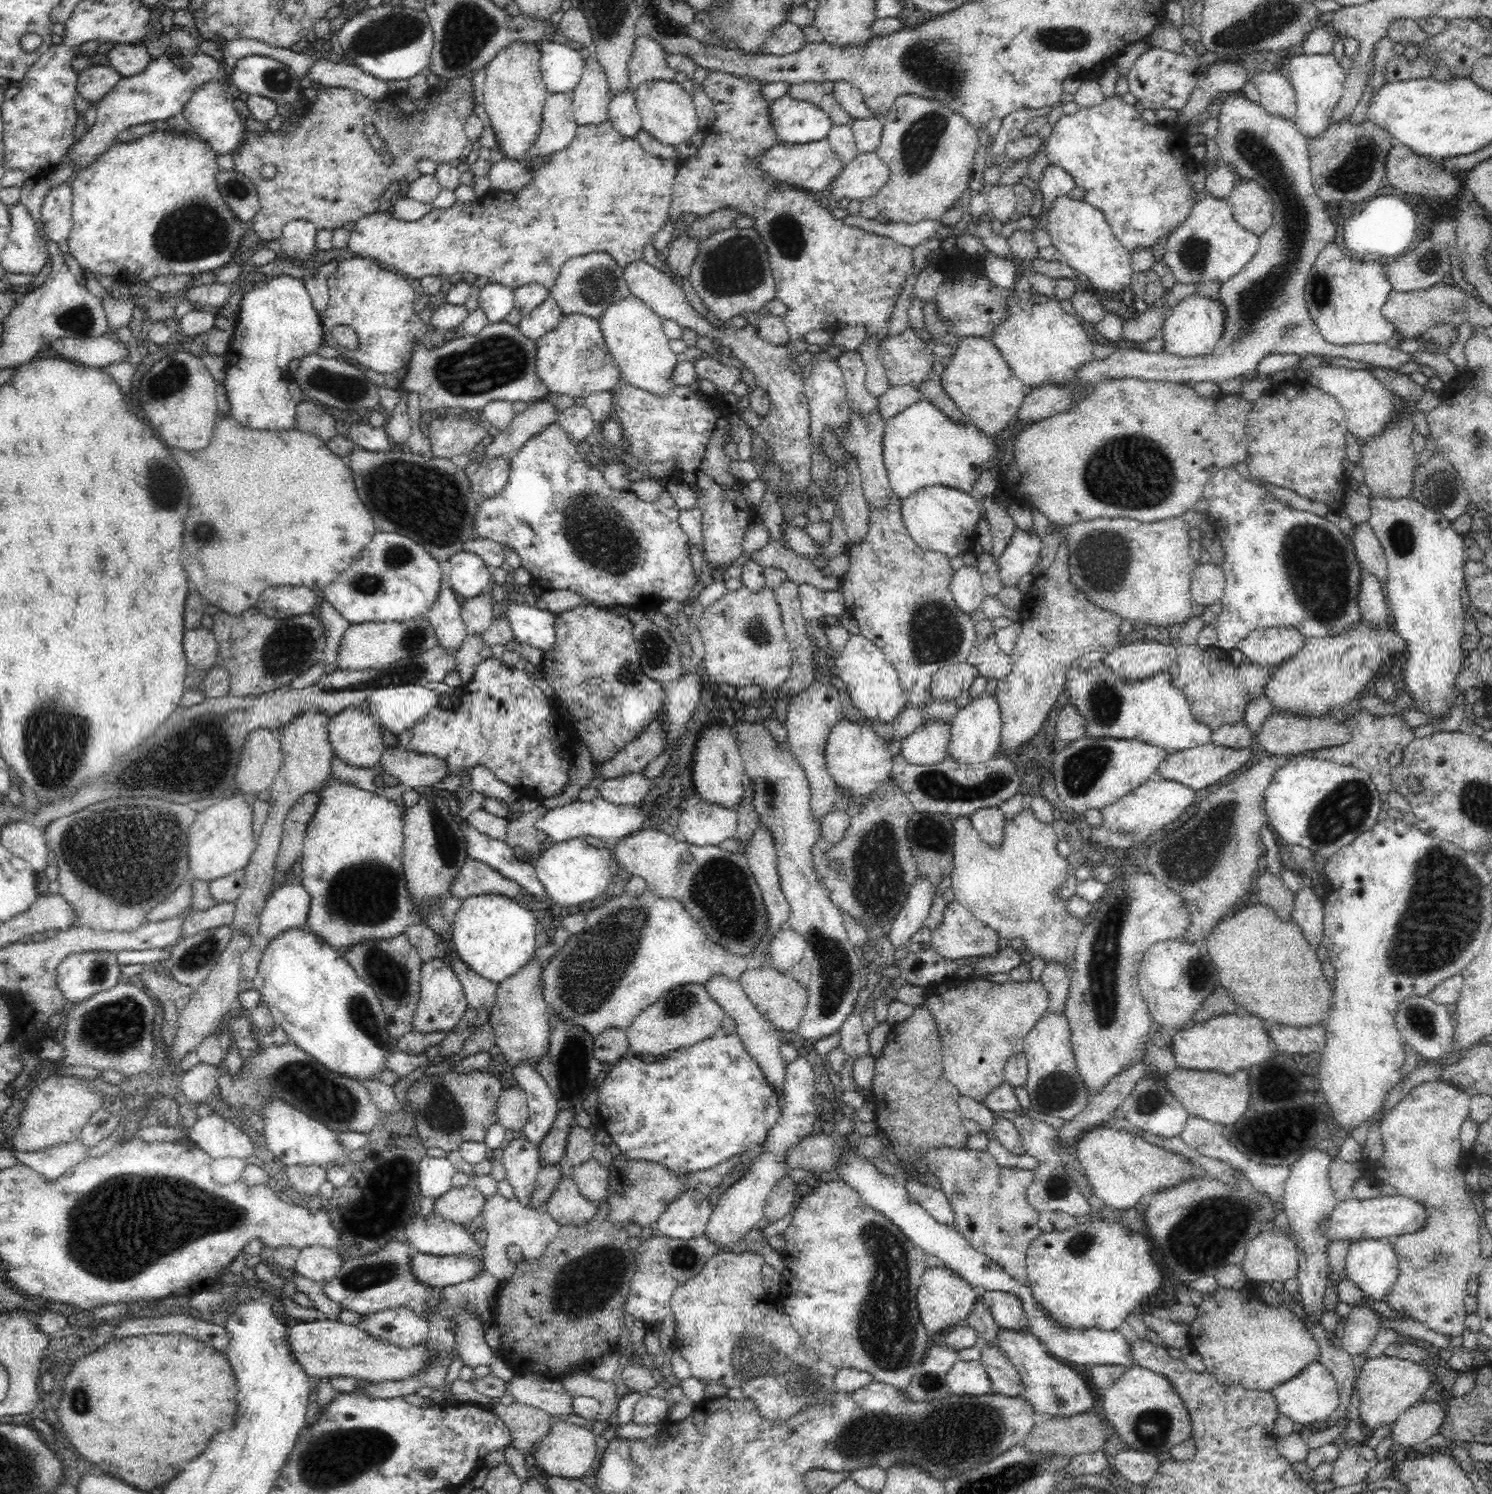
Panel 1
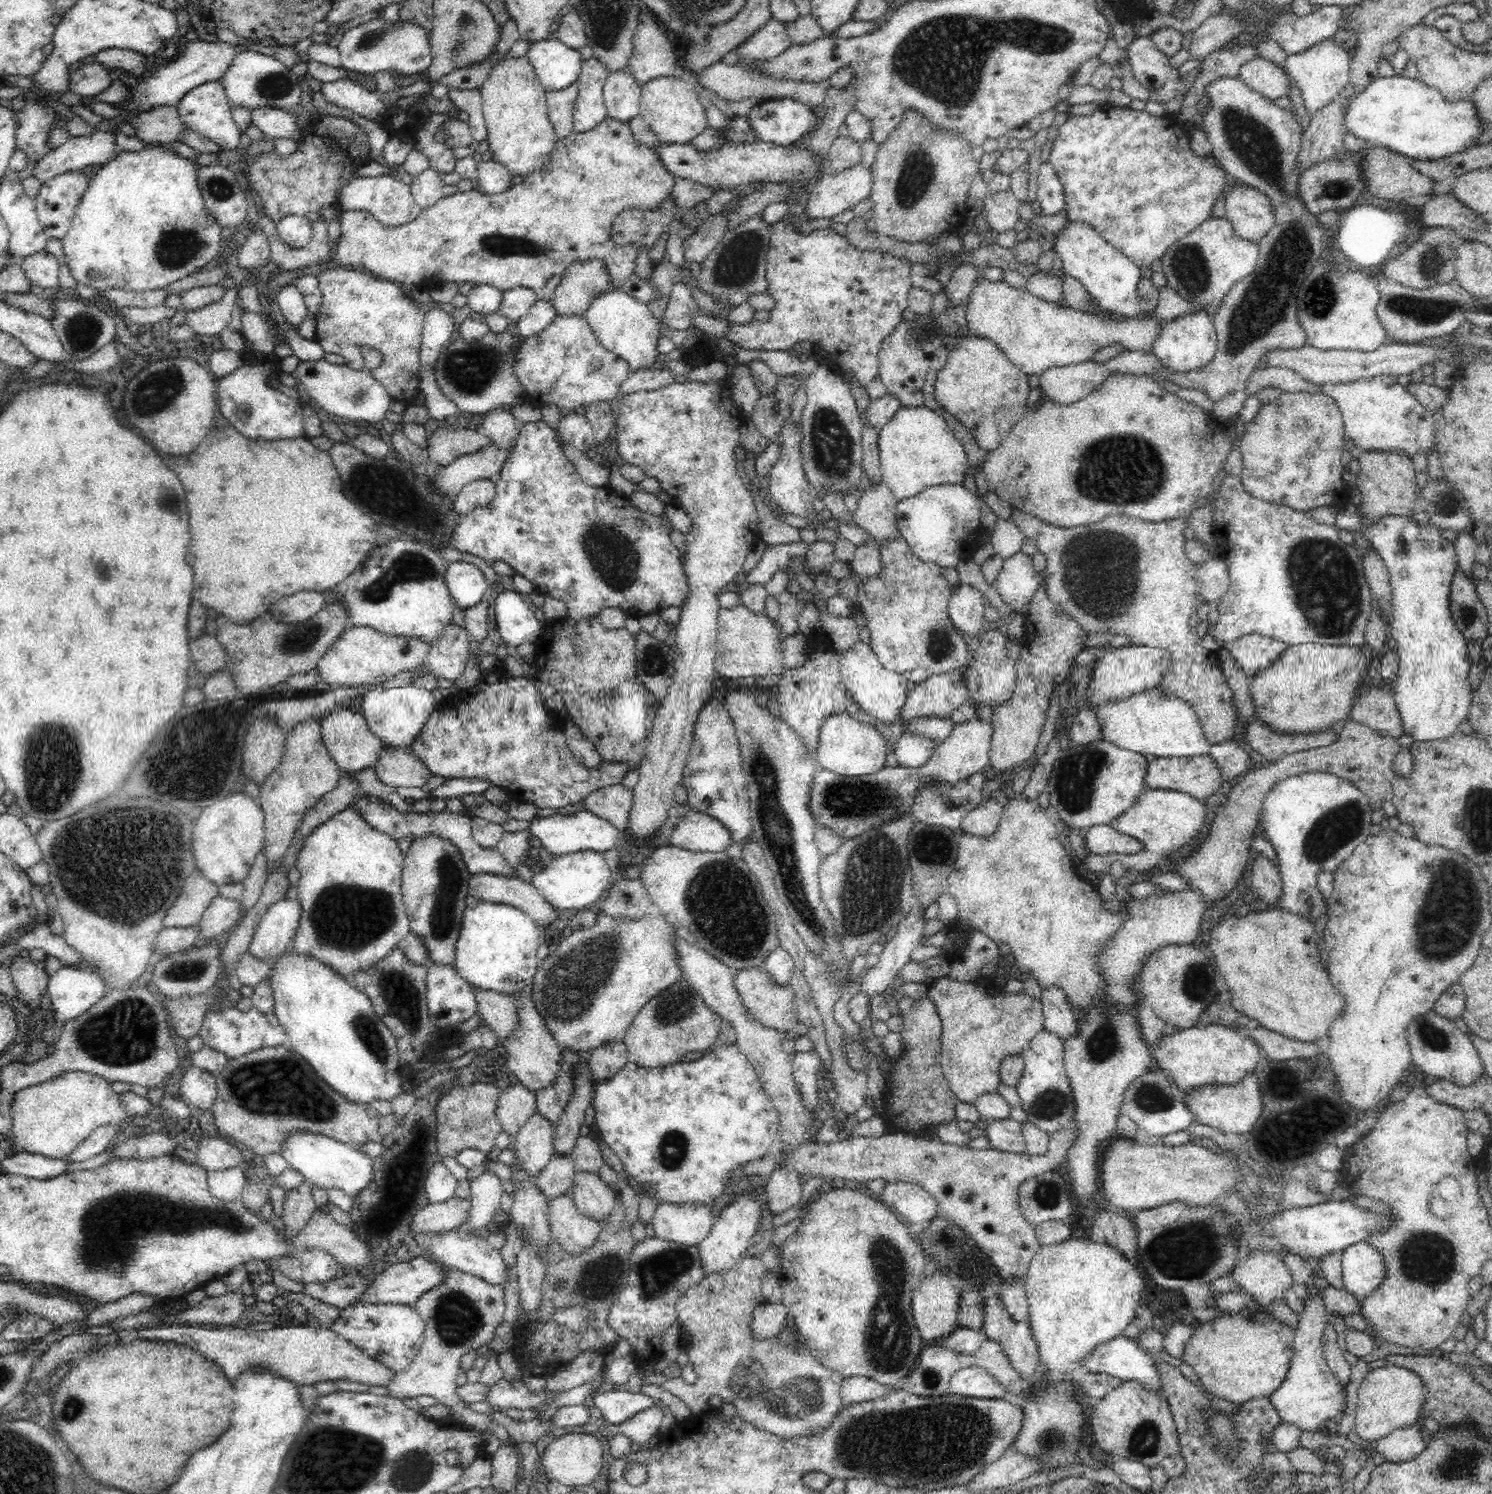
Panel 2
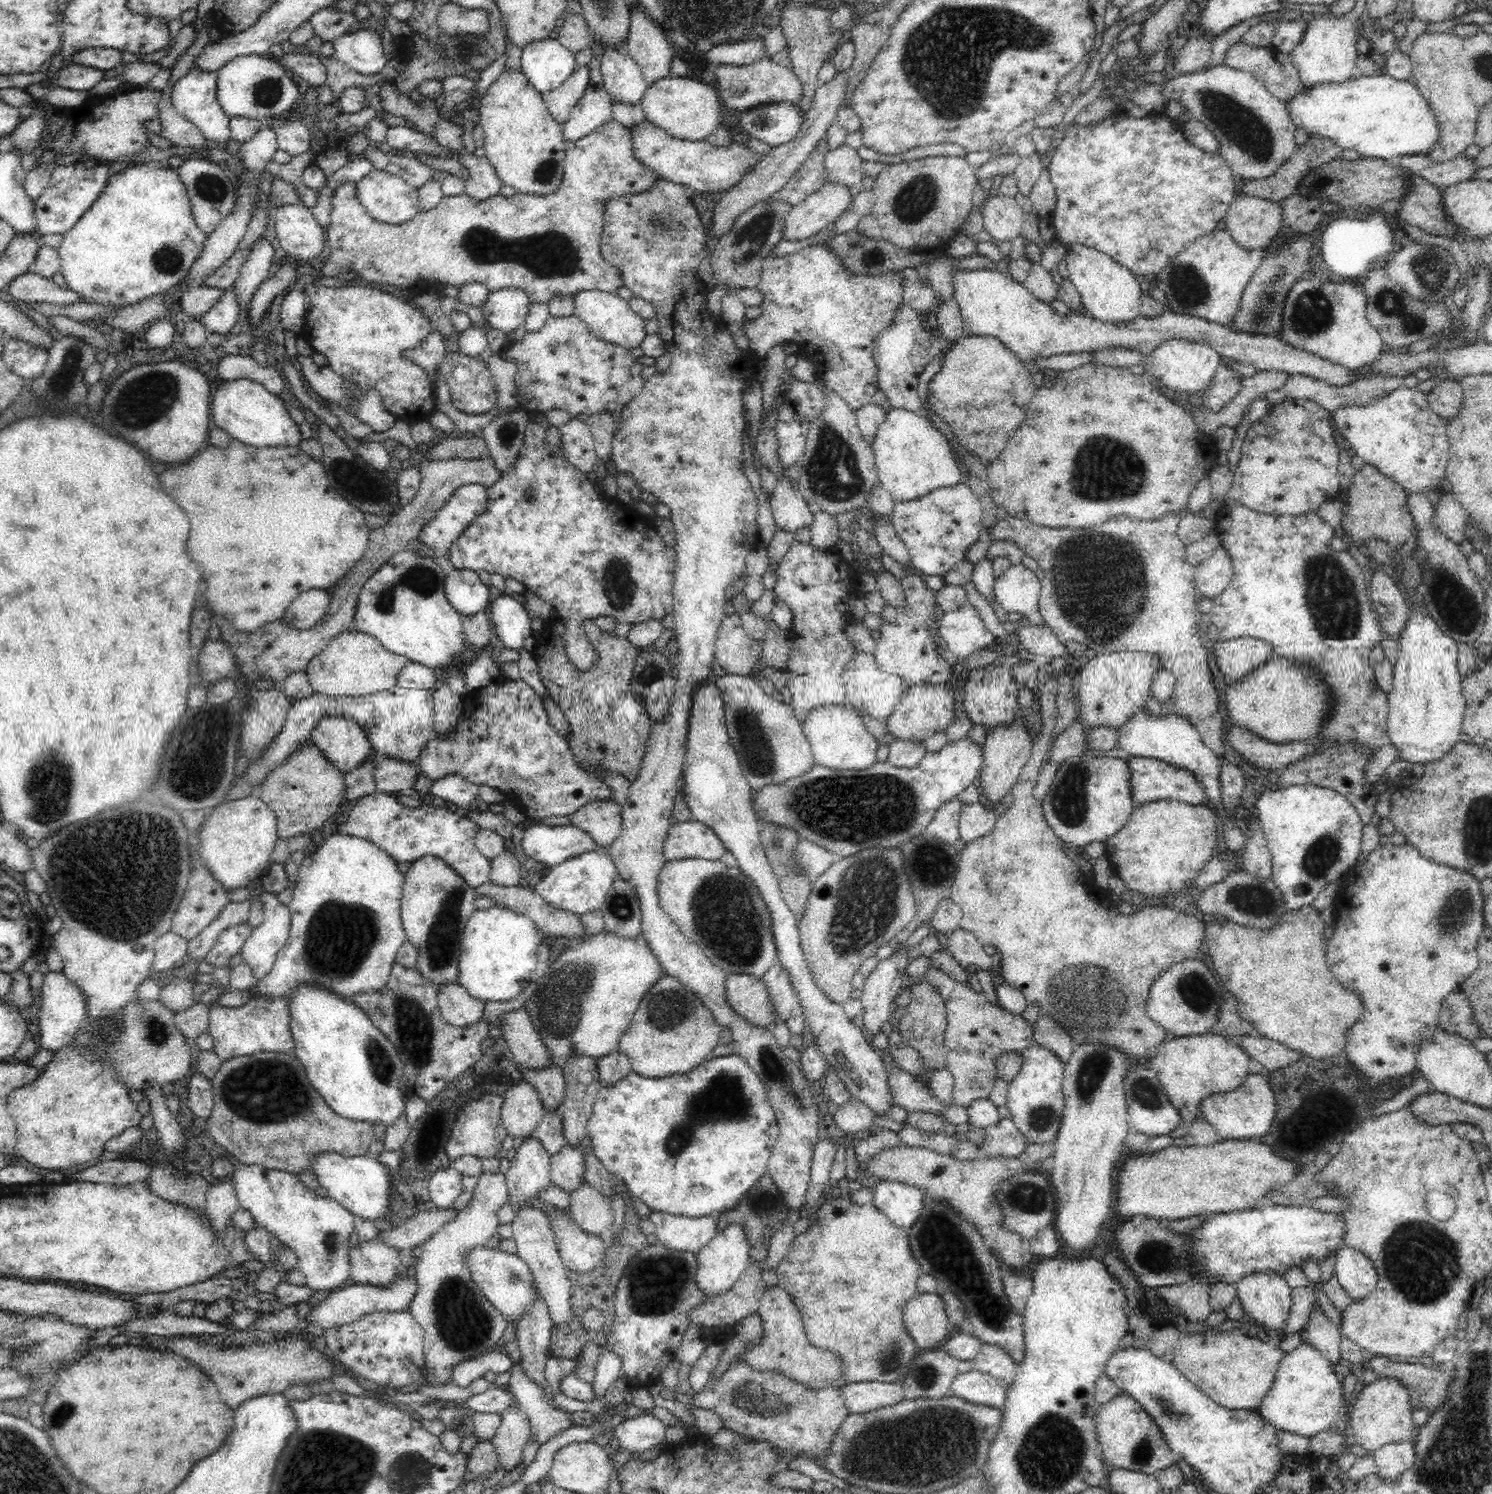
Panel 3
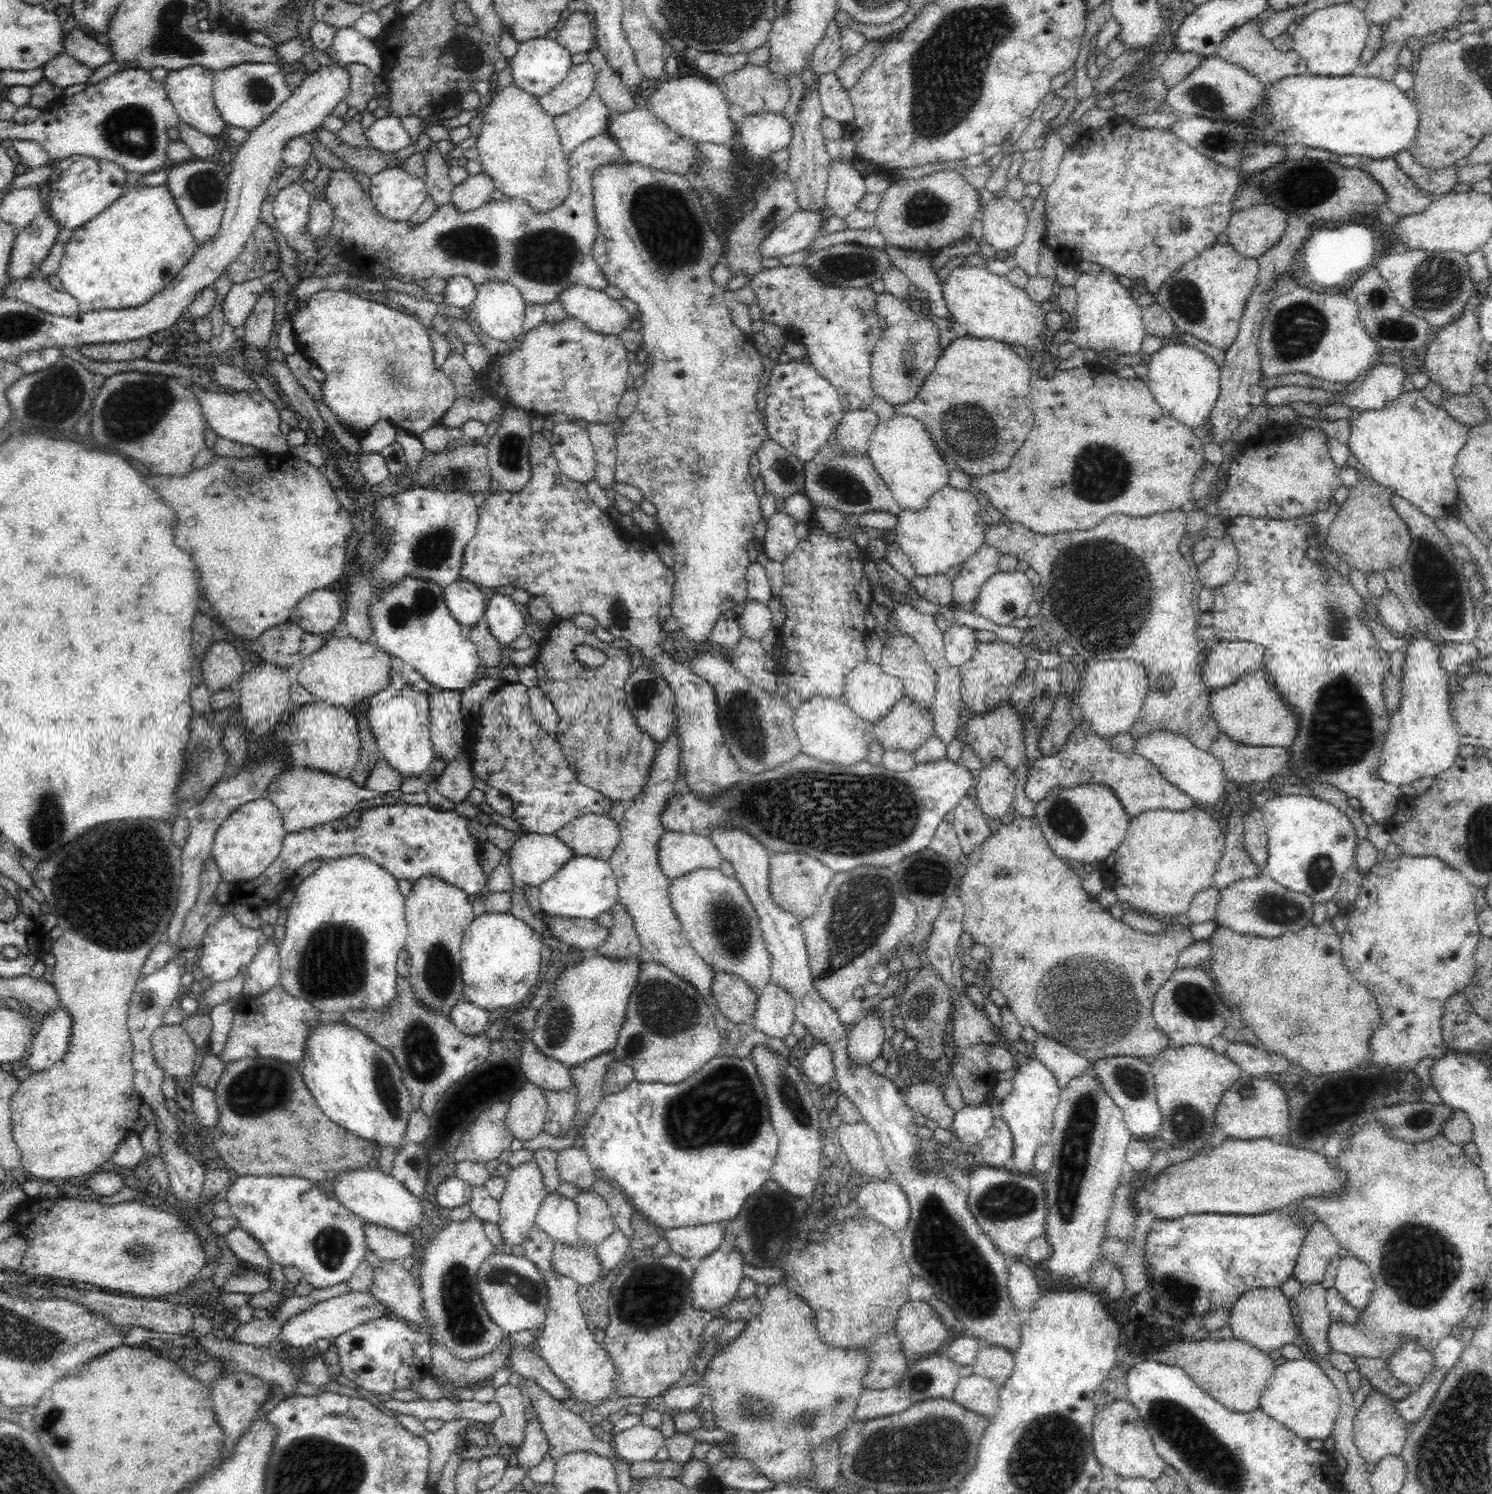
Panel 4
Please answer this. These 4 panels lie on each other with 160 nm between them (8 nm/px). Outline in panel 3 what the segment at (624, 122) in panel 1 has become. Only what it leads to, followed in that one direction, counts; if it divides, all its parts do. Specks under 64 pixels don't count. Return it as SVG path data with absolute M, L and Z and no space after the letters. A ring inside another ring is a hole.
M606 44L599 59L604 88L611 100L640 103L649 84L626 50L618 44Z

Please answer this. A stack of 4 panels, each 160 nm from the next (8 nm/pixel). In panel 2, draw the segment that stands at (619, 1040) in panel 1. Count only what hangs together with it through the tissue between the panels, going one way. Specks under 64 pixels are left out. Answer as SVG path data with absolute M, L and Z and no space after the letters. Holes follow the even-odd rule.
M623 1042L608 1043L588 1053L587 1063L595 1082L599 1083L602 1079L608 1081L621 1068L624 1068L624 1065L628 1062L627 1054L628 1051Z

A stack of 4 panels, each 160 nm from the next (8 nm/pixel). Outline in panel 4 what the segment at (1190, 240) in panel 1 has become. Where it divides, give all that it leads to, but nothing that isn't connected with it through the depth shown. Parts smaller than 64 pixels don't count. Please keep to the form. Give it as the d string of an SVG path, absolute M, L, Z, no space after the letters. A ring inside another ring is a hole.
M1217 242L1189 261L1164 282L1156 302L1170 315L1177 331L1225 351L1238 336L1246 300L1256 286L1259 263L1238 254L1232 245Z

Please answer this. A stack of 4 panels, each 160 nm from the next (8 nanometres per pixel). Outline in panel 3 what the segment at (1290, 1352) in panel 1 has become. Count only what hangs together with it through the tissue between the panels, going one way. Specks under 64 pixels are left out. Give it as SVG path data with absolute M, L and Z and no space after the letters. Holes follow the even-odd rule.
M1206 1330L1199 1334L1180 1334L1171 1363L1216 1404L1232 1410L1258 1410L1264 1394L1272 1389L1274 1376L1284 1352L1277 1343L1264 1343L1239 1331Z

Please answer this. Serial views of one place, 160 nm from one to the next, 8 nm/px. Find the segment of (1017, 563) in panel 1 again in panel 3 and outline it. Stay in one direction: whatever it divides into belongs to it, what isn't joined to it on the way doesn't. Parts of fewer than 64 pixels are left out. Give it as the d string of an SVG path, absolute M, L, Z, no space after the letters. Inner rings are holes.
M1012 565L996 577L992 596L1007 613L1021 614L1031 625L1045 624L1039 614L1041 584L1034 572L1022 565Z

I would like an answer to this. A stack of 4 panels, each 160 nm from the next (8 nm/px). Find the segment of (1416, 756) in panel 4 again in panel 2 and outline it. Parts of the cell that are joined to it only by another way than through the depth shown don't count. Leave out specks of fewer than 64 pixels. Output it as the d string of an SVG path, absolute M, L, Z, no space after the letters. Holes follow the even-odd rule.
M1388 515L1360 533L1368 538L1370 546L1380 555L1389 572L1392 591L1392 638L1397 646L1399 672L1396 681L1388 687L1393 694L1400 718L1402 734L1415 742L1434 742L1444 740L1458 731L1458 726L1467 718L1471 708L1468 683L1469 668L1473 666L1467 656L1467 642L1455 629L1450 615L1448 592L1452 572L1456 568L1457 557L1452 542L1440 535L1440 528L1430 525L1418 525L1411 518Z

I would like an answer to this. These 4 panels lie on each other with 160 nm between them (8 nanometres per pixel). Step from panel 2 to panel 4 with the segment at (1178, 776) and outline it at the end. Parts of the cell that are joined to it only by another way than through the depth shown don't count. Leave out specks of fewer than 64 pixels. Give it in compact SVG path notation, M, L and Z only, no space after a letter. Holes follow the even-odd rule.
M1083 719L1075 723L1066 746L1058 752L1058 764L1052 764L1052 776L1056 770L1064 770L1072 778L1066 778L1066 789L1078 785L1102 785L1114 793L1114 797L1124 807L1126 815L1132 820L1144 811L1166 809L1185 811L1196 807L1188 795L1168 783L1160 771L1146 758L1135 753L1121 754L1113 750L1111 742L1098 736ZM1084 772L1084 778L1080 778Z

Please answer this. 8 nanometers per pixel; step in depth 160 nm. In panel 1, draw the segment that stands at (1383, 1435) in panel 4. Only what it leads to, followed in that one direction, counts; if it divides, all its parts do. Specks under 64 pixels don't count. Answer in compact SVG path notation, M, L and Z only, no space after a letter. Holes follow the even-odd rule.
M1388 1355L1365 1360L1358 1378L1359 1418L1365 1430L1375 1431L1393 1422L1416 1403L1431 1386L1430 1372L1421 1364Z

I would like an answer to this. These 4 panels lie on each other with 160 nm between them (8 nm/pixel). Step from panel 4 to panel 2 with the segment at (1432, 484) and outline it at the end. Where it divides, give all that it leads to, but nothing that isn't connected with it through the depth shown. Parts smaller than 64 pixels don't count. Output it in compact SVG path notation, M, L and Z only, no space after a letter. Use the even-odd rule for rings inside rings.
M1388 375L1362 379L1348 384L1323 384L1321 389L1332 397L1338 405L1343 419L1346 438L1364 452L1382 451L1384 453L1404 453L1408 459L1415 454L1424 453L1426 458L1437 448L1434 414L1418 399Z

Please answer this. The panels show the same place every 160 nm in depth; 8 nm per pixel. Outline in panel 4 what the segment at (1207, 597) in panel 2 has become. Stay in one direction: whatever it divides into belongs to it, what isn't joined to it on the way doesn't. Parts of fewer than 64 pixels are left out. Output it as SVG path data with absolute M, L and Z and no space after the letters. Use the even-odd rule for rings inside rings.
M1225 533L1222 538L1216 539L1216 545L1213 547L1212 556L1209 556L1204 562L1194 567L1195 578L1208 588L1218 588L1226 582L1230 582L1235 572L1239 567L1239 556L1237 553L1236 545L1232 540L1232 537Z

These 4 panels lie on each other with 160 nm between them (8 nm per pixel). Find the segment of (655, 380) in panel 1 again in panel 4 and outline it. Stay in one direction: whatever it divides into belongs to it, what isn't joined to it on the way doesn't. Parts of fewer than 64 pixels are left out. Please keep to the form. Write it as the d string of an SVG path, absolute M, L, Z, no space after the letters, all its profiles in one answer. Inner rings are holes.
M586 285L564 288L558 294L558 300L568 317L577 318L598 334L617 335L628 328L633 319L619 300Z

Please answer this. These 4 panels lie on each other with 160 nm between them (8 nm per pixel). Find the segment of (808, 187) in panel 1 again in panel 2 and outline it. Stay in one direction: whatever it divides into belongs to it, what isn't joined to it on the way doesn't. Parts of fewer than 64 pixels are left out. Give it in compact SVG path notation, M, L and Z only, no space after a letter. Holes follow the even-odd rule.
M755 138L744 143L726 142L710 151L694 149L692 142L685 144L662 143L654 149L664 169L674 177L688 179L713 191L732 191L739 185L751 182L793 182L808 184L817 176L819 166L809 150L802 147L785 147L761 142Z

